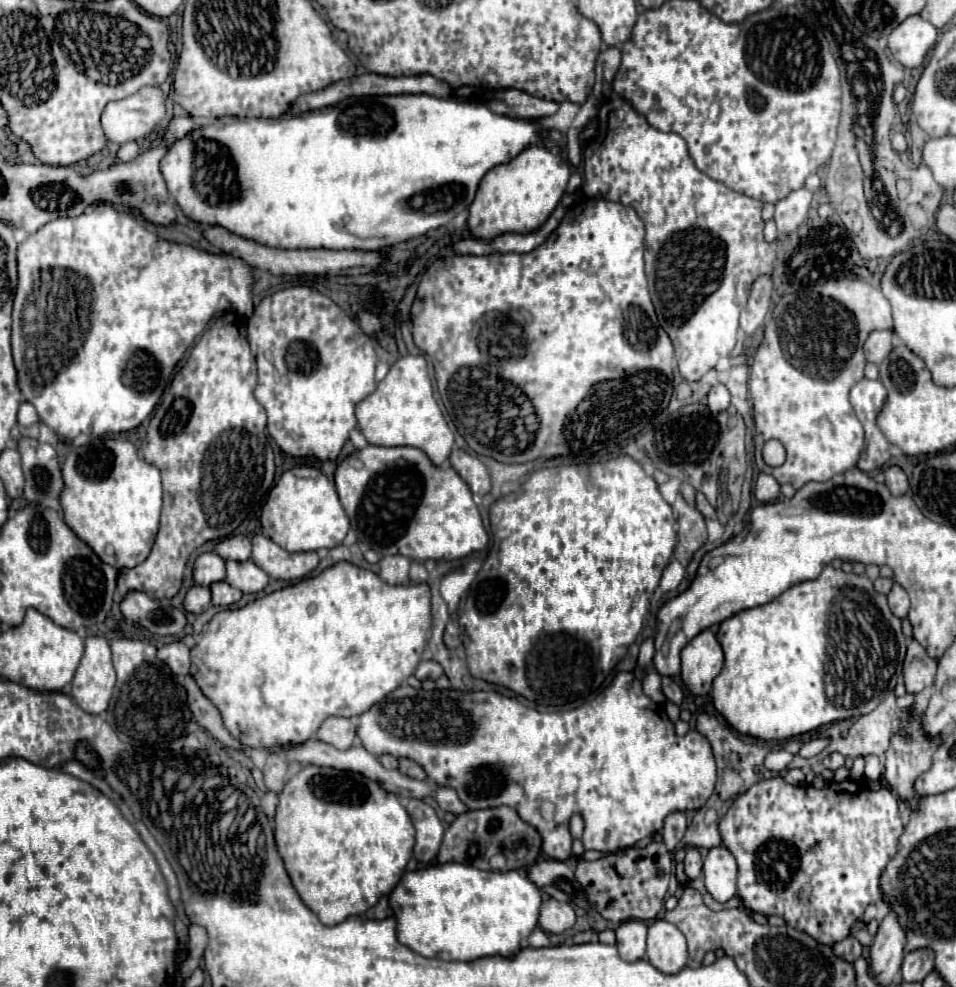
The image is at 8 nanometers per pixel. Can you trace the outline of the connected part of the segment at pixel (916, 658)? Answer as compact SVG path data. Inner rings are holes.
M917 640L909 642L905 664L903 664L905 687L909 694L919 694L923 688L933 684L935 672L937 672L937 662L939 660L931 658Z

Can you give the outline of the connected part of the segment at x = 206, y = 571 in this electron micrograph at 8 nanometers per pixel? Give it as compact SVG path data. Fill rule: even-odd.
M205 552L195 560L193 580L201 586L211 586L213 582L225 580L225 560L215 552Z

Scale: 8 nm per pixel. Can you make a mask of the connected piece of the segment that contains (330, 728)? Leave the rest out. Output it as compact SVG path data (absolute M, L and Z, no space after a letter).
M329 716L317 730L317 738L339 750L347 750L357 740L357 726L351 718Z

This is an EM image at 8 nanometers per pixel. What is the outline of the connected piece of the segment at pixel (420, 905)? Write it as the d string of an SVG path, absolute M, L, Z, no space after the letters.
M429 864L413 872L405 872L397 888L389 896L389 906L397 922L397 940L413 952L427 958L469 962L489 954L511 958L523 940L537 928L541 894L539 888L521 872L485 872L469 864Z

